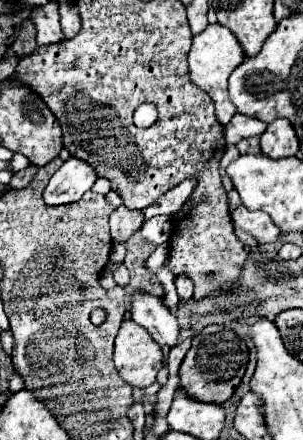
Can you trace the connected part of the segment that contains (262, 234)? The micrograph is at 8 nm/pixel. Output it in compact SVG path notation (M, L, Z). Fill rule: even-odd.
M239 205L233 211L233 223L235 227L245 229L251 233L259 243L273 243L279 237L279 229L271 217L263 211L249 211L245 205Z

